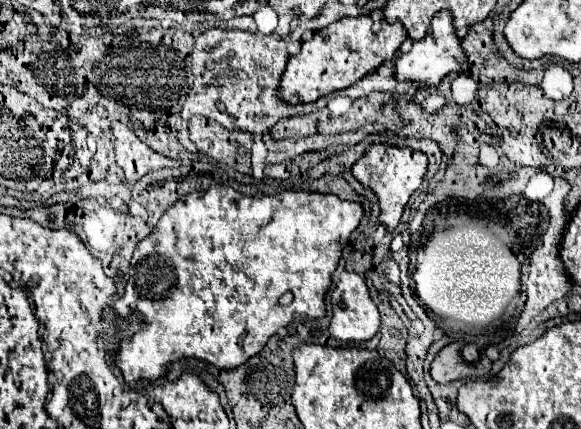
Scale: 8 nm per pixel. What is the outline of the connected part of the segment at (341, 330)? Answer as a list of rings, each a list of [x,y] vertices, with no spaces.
[[[342,272],[340,282],[338,282],[336,290],[332,292],[332,308],[334,308],[334,318],[332,318],[330,328],[328,328],[332,338],[342,340],[342,342],[348,342],[348,340],[364,342],[364,340],[370,340],[378,332],[378,326],[380,326],[378,308],[372,302],[364,280],[358,274]]]

